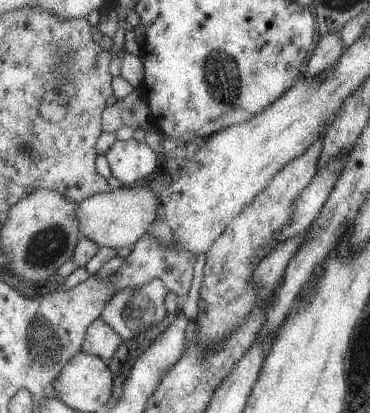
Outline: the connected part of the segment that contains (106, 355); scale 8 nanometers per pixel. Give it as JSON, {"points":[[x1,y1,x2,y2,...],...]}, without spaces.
{"points":[[100,315,91,323,90,329,83,341,82,351,90,355,100,356,102,359,112,359,114,351,122,345,123,336,119,334]]}

